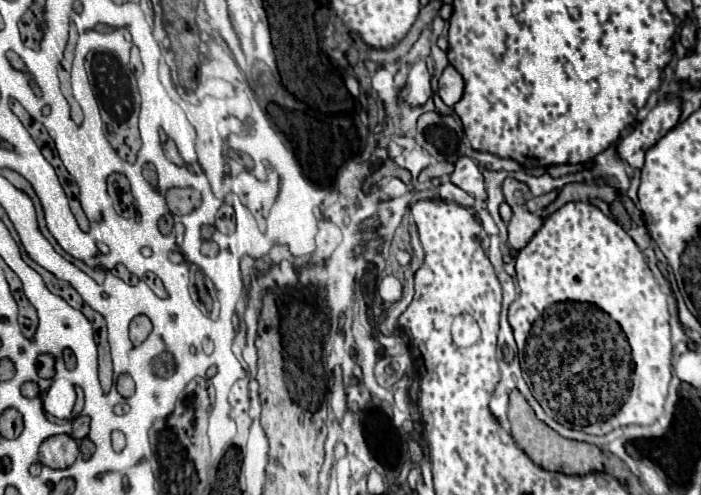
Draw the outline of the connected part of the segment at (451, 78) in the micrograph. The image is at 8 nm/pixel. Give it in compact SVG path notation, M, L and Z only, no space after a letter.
M448 66L442 72L442 76L438 80L438 94L440 94L440 98L444 100L446 106L454 106L462 98L462 94L464 94L464 80L452 66Z

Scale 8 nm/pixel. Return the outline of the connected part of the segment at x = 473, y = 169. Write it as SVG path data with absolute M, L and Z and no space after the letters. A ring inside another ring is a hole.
M460 156L460 160L454 166L454 172L450 174L450 182L456 184L458 188L466 190L468 194L472 194L476 200L486 198L484 176L482 176L478 164L468 156Z

